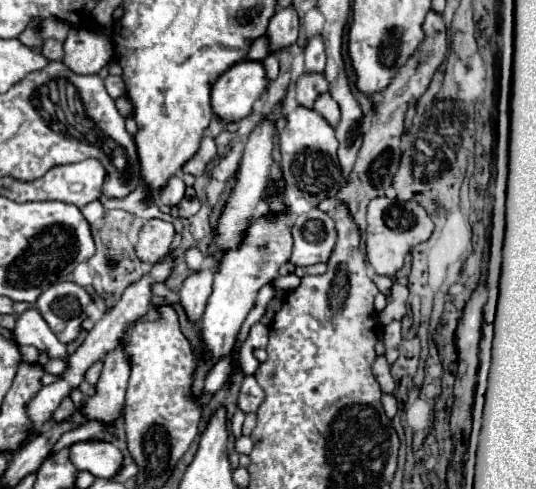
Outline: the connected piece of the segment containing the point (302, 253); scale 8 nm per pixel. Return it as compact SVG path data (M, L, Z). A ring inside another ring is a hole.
M310 209L308 213L300 215L292 227L292 239L294 239L294 245L292 245L292 257L290 261L298 267L308 267L308 265L316 265L316 263L326 263L334 245L336 245L336 231L334 231L334 221L330 219L328 213L322 213L320 209ZM308 219L318 219L324 223L324 231L326 231L326 237L322 241L306 241L302 237L302 227Z

